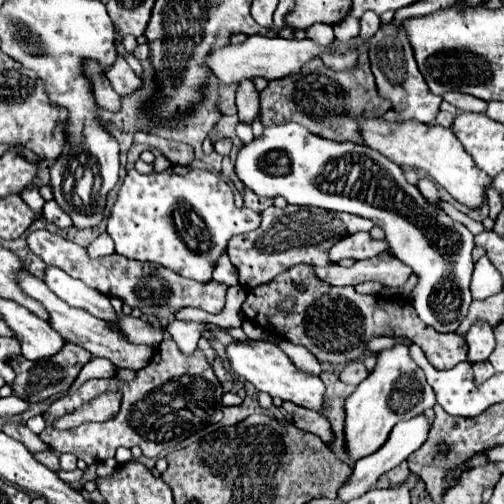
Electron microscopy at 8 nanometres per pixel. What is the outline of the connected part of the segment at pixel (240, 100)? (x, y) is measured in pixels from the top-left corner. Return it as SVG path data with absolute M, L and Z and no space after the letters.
M239 82L237 84L237 110L239 110L239 120L251 124L255 114L259 112L259 92L253 82Z

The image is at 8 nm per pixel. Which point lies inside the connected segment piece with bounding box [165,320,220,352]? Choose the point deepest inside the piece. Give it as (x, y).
(186, 334)

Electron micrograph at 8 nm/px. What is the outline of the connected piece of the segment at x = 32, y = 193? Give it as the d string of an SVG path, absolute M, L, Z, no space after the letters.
M25 188L23 194L21 194L21 198L23 198L25 204L29 204L35 212L41 212L41 208L43 208L43 204L45 204L43 196L39 194L39 188Z

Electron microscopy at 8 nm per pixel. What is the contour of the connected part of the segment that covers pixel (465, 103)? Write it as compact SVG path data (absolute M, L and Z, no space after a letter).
M447 92L443 94L443 100L457 106L463 112L485 112L487 110L487 102L469 94L459 94L459 92Z

